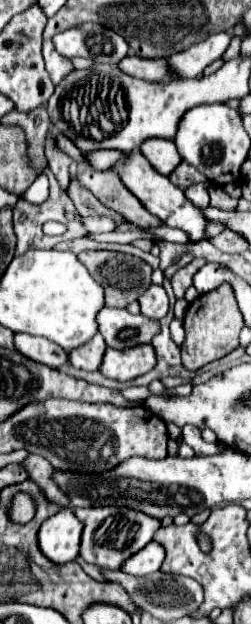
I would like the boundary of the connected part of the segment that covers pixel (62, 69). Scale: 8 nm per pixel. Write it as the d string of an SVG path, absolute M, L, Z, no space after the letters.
M44 41L42 55L44 55L44 61L46 61L46 71L50 73L54 85L60 83L60 79L64 79L64 75L68 75L68 71L74 69L74 65L72 65L70 59L58 55L58 51L52 45L52 41Z

